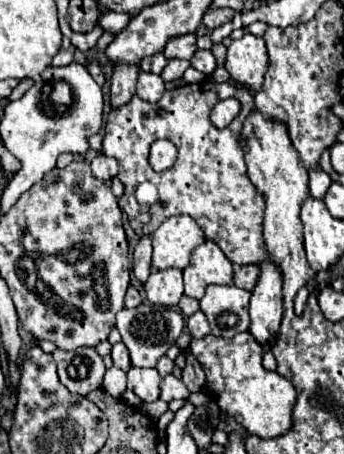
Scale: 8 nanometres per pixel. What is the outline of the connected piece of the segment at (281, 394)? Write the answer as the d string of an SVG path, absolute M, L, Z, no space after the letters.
M250 332L236 334L234 338L218 338L208 334L206 338L194 338L188 352L200 362L206 372L206 390L218 402L220 410L242 424L250 434L260 438L274 438L290 430L292 408L296 402L296 390L290 380L278 372L270 372L262 366L262 346L250 336Z

